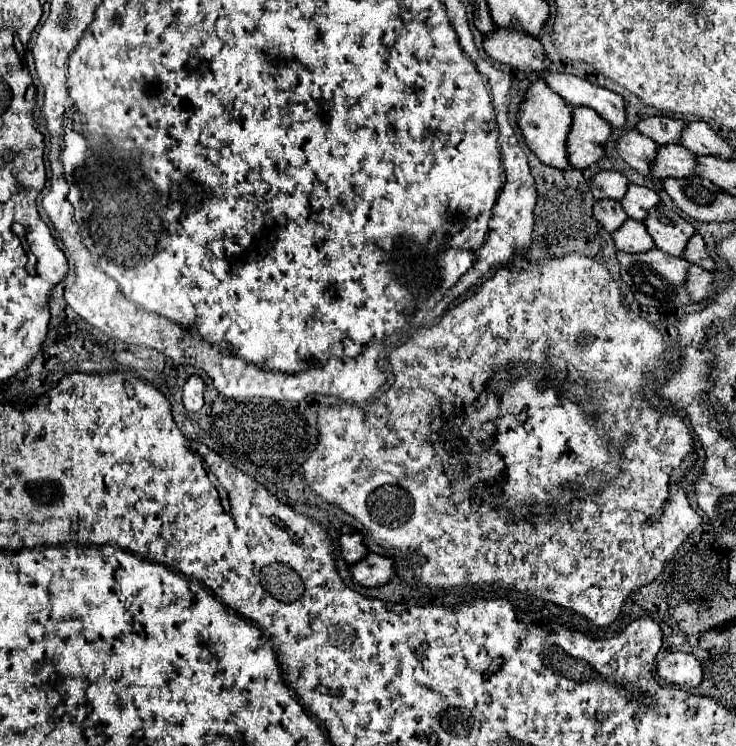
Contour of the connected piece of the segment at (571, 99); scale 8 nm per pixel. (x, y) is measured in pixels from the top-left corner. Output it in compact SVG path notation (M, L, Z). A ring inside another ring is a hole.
M544 73L544 81L552 91L556 91L572 107L590 107L612 127L622 129L626 123L624 101L618 93L604 87L592 85L586 79L568 73Z

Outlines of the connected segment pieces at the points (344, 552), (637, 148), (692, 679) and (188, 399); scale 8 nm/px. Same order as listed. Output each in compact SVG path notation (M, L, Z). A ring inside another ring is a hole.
M346 531L338 537L338 543L340 543L340 555L342 559L348 563L348 565L354 565L358 563L364 555L366 555L366 547L362 543L362 535L360 533L352 533L352 531Z
M628 131L628 135L618 139L618 153L620 157L638 173L642 175L652 175L652 161L654 155L658 153L660 145L654 143L650 137L638 133L638 131Z
M668 653L658 661L658 675L678 687L696 687L702 681L702 665L694 655Z
M198 375L188 377L188 381L184 383L184 393L182 393L182 401L184 401L186 411L200 411L202 409L202 405L204 405L202 393L204 393L204 381Z

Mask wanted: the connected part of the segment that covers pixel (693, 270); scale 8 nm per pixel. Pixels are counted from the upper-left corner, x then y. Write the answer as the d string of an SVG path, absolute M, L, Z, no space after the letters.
M690 265L688 269L688 293L694 301L706 301L710 297L710 285L714 283L714 275L698 265Z

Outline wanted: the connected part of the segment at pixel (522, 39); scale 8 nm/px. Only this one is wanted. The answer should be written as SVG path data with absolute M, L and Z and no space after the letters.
M496 29L490 37L484 37L484 51L494 61L510 65L522 73L544 73L552 65L540 41L522 31Z

